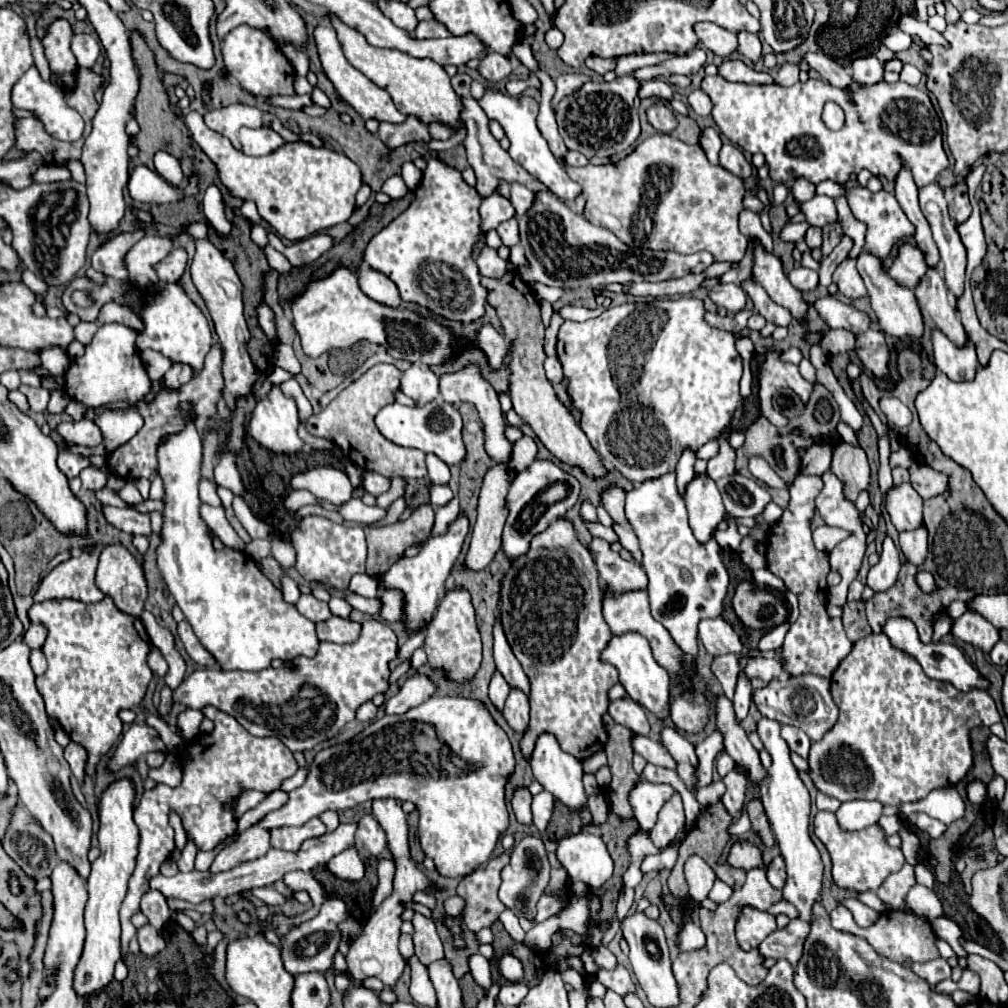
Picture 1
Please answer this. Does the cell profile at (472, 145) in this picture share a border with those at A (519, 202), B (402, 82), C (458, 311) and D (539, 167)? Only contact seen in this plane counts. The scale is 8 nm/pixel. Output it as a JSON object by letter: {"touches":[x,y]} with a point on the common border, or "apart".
{"A":{"touches":[524,185]},"B":{"touches":[461,111]},"C":{"touches":[478,193]},"D":{"touches":[525,170]}}

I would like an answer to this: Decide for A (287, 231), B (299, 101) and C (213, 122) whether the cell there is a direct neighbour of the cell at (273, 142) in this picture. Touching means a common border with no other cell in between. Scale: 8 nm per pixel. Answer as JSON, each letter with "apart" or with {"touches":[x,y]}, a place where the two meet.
{"A":{"touches":[261,155]},"B":"apart","C":{"touches":[258,128]}}

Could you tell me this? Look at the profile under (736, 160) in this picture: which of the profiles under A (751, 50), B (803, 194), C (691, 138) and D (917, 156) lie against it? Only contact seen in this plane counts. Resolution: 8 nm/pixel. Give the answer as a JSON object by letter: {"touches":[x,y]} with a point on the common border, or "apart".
{"A":"apart","B":"apart","C":"apart","D":{"touches":[735,145]}}

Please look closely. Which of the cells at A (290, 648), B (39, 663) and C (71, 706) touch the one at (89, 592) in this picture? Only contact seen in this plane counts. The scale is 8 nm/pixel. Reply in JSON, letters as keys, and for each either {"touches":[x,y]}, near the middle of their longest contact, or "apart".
{"A":"apart","B":"apart","C":{"touches":[71,598]}}

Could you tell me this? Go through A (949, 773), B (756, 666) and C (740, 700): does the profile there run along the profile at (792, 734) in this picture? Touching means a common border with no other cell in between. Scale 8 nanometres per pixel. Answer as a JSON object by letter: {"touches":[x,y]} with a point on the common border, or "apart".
{"A":{"touches":[809,750]},"B":"apart","C":"apart"}

